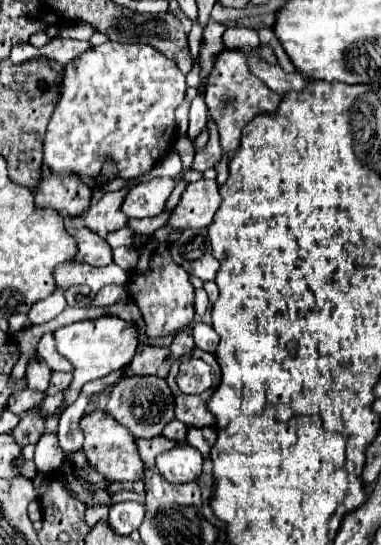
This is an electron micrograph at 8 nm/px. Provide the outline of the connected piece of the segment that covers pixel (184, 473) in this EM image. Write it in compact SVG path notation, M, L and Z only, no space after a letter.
M182 443L172 451L156 457L156 467L160 475L170 483L190 483L202 473L202 455L194 447Z

